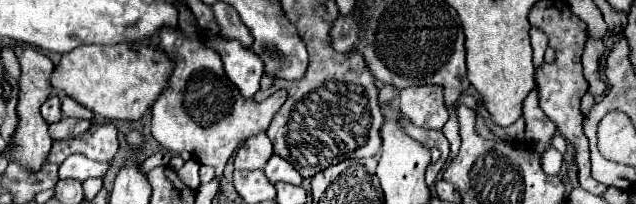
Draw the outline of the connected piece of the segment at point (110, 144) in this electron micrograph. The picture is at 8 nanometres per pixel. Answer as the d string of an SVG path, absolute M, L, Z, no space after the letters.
M103 123L103 125L93 125L81 137L53 141L47 162L60 165L66 157L79 153L101 163L109 163L115 157L117 149L119 149L117 127L111 123Z

